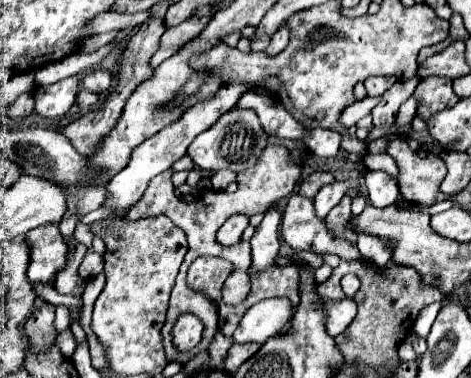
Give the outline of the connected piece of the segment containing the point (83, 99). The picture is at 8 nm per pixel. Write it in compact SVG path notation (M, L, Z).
M82 89L77 96L76 103L80 109L89 107L98 101L98 94Z

